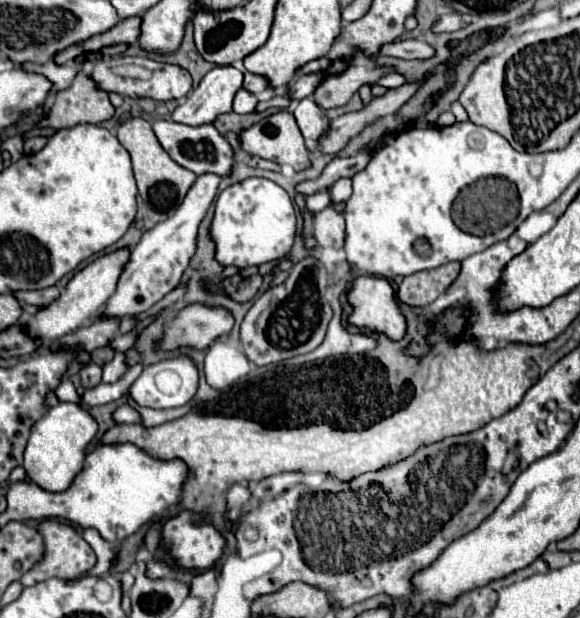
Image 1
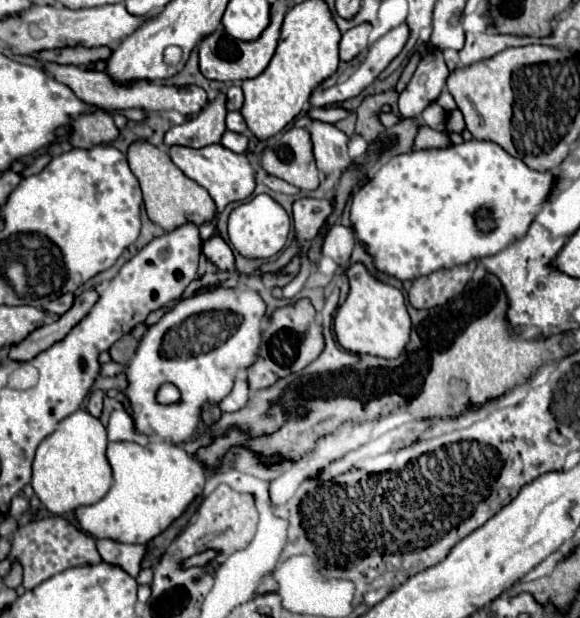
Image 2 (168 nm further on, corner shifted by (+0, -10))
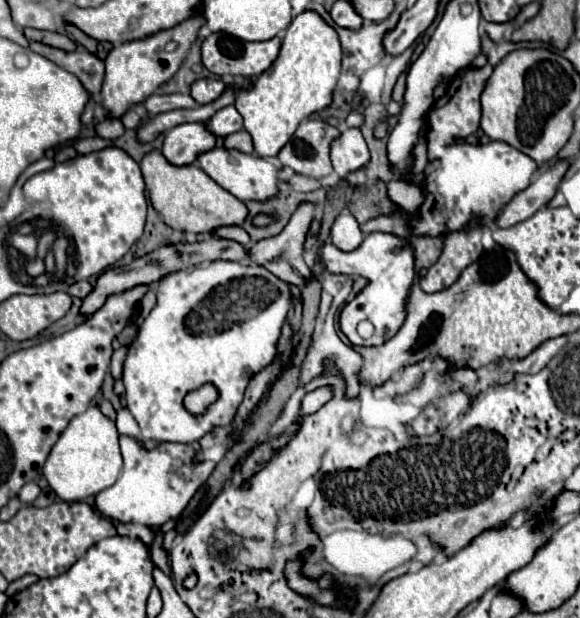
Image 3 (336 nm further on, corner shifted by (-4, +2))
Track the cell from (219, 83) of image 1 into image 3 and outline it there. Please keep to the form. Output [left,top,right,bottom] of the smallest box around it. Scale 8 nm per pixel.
[162,122,216,166]

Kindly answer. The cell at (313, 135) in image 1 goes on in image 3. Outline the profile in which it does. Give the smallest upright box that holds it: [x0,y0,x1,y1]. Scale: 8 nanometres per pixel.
[330,128,370,180]

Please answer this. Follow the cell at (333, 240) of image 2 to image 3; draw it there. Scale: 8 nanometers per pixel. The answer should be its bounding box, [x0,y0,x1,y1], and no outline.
[332,214,364,252]

